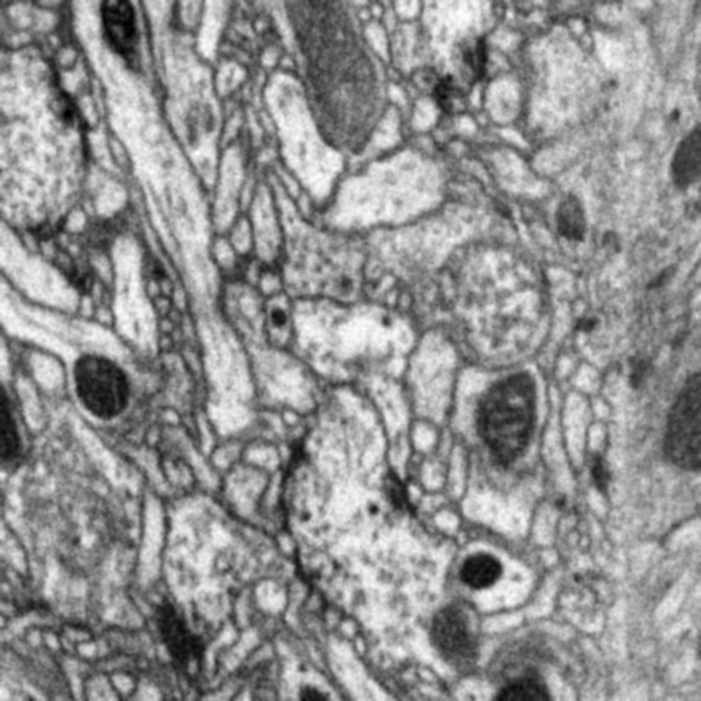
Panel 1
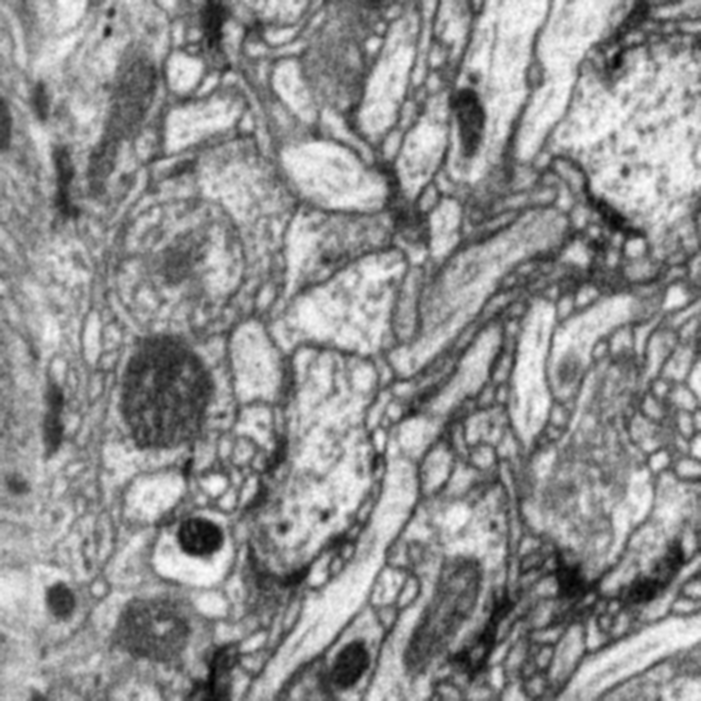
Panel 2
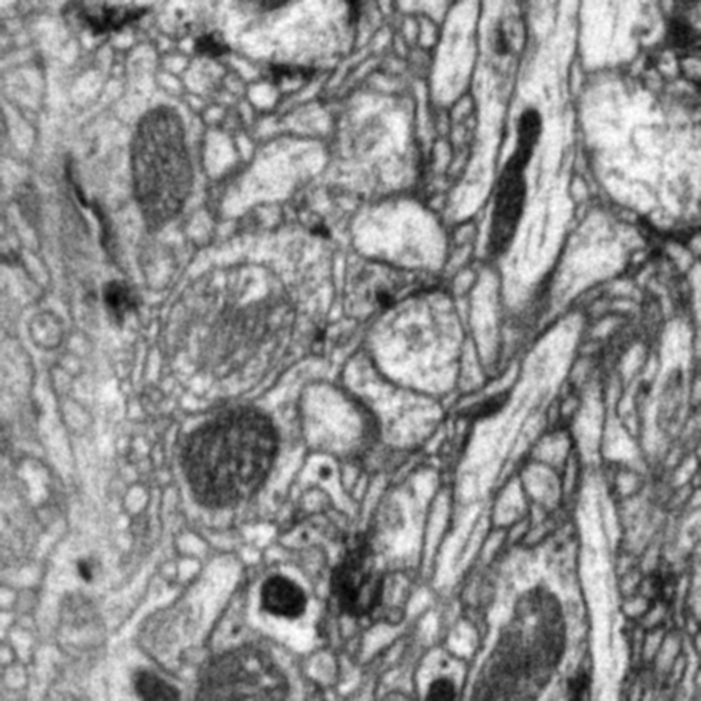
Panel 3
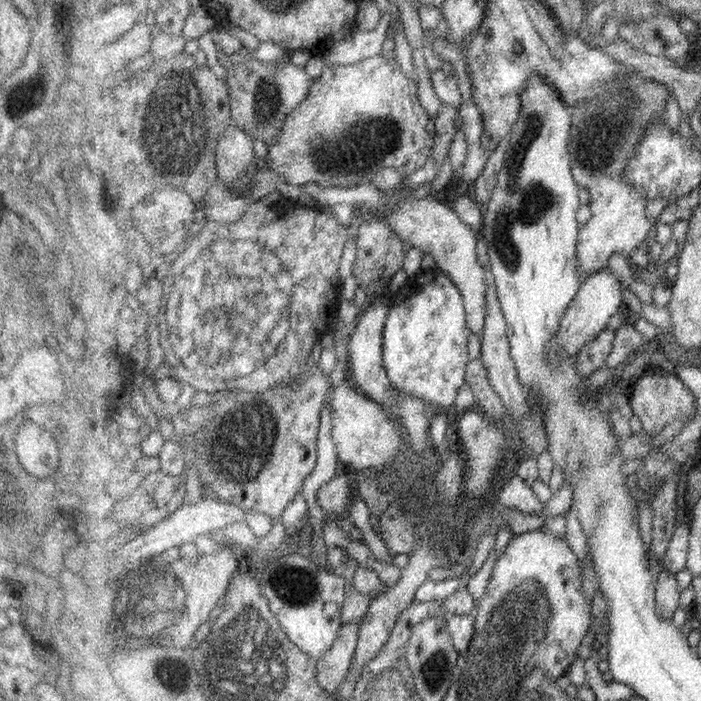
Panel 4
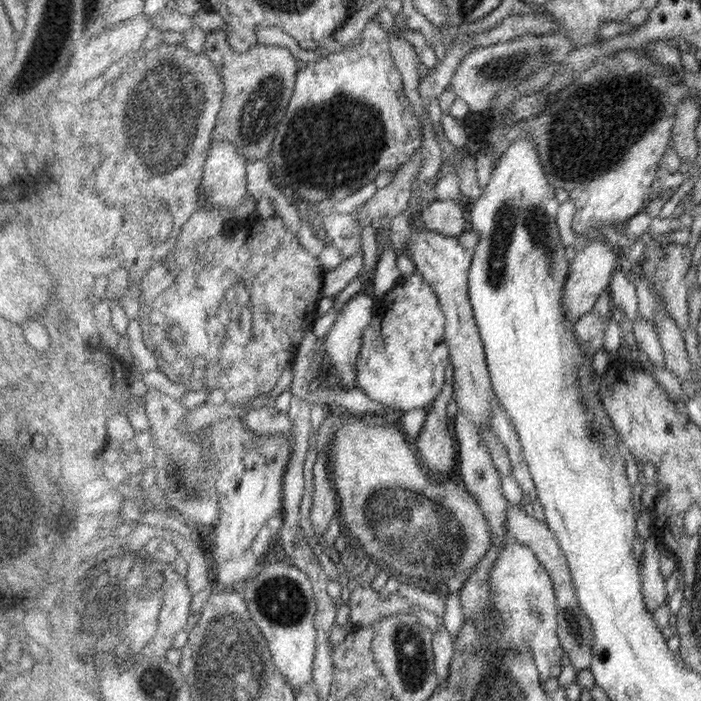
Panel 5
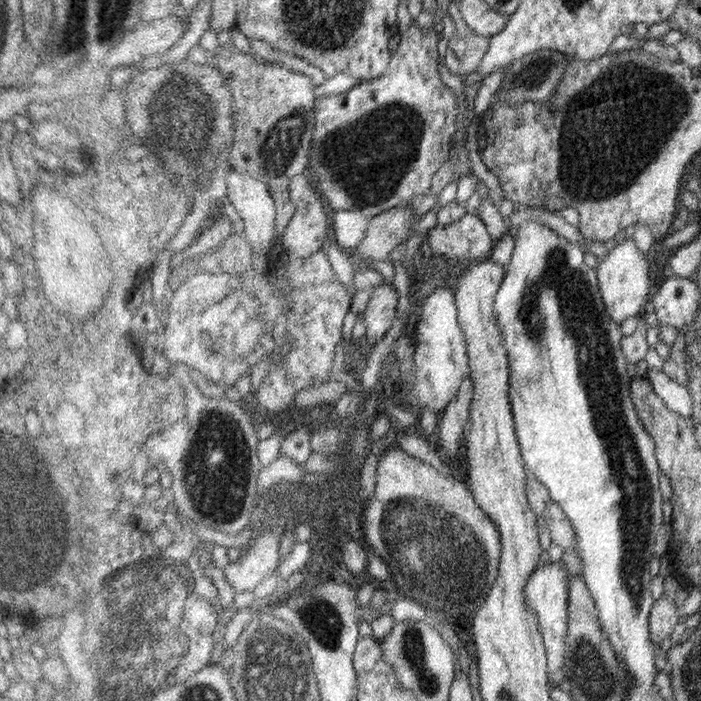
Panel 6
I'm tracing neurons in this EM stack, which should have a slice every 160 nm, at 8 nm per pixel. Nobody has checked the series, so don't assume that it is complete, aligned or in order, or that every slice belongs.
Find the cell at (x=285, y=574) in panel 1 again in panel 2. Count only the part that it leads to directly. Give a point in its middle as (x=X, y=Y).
(x=463, y=580)

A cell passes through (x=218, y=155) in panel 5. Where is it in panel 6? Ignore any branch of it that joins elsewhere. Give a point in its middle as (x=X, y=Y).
(x=258, y=210)

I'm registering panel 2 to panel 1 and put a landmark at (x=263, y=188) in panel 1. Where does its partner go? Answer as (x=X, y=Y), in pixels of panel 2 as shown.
(x=412, y=162)

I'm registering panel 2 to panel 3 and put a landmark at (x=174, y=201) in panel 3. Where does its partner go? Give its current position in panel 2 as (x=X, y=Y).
(x=136, y=129)

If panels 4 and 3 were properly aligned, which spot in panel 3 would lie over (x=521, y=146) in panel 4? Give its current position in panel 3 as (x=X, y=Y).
(x=519, y=162)

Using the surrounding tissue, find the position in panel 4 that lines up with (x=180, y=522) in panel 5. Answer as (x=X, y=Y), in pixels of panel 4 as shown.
(x=202, y=520)

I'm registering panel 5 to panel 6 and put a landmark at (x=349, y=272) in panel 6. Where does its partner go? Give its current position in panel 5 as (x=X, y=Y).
(x=315, y=266)

